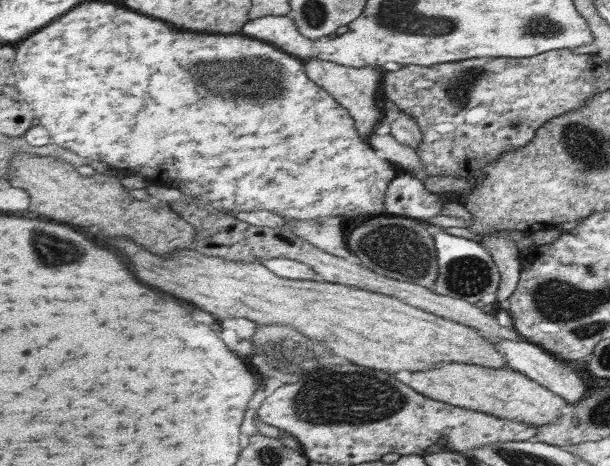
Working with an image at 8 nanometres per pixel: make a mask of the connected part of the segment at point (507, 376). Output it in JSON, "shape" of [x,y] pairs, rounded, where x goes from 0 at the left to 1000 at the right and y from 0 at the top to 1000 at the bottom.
{"shape":[[[754,777],[710,781],[705,792],[675,796],[672,818],[666,826],[711,861],[733,863],[734,869],[774,882],[785,880],[787,886],[836,903],[856,903],[879,918],[908,908],[931,873],[931,865],[916,845],[905,843],[903,837],[838,790],[810,792]]]}

